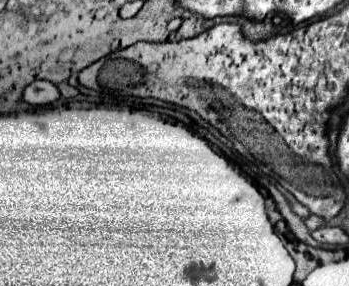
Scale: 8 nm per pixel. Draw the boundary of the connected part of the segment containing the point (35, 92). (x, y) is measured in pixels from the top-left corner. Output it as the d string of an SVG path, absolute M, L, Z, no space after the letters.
M34 81L22 91L22 99L30 105L50 105L60 97L54 83L48 81Z

